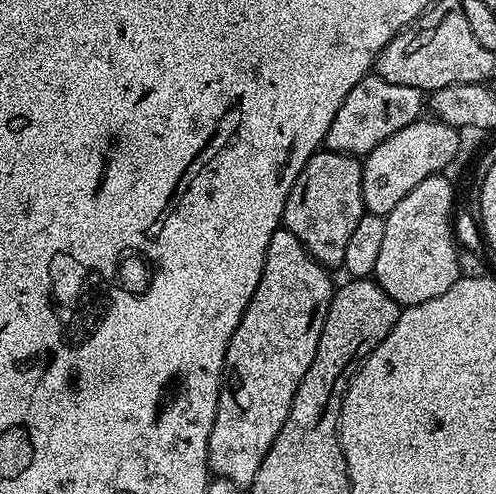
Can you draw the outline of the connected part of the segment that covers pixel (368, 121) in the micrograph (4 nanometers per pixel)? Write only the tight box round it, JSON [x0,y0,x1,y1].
[325,75,424,159]

